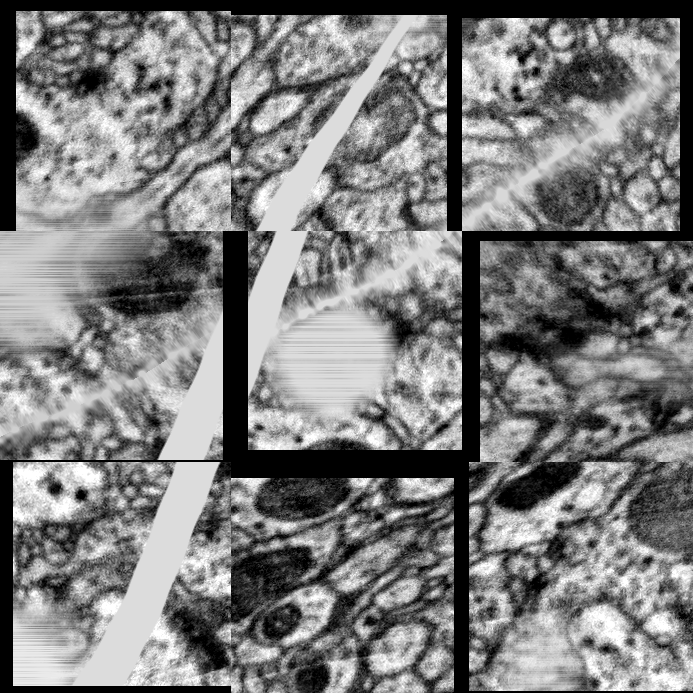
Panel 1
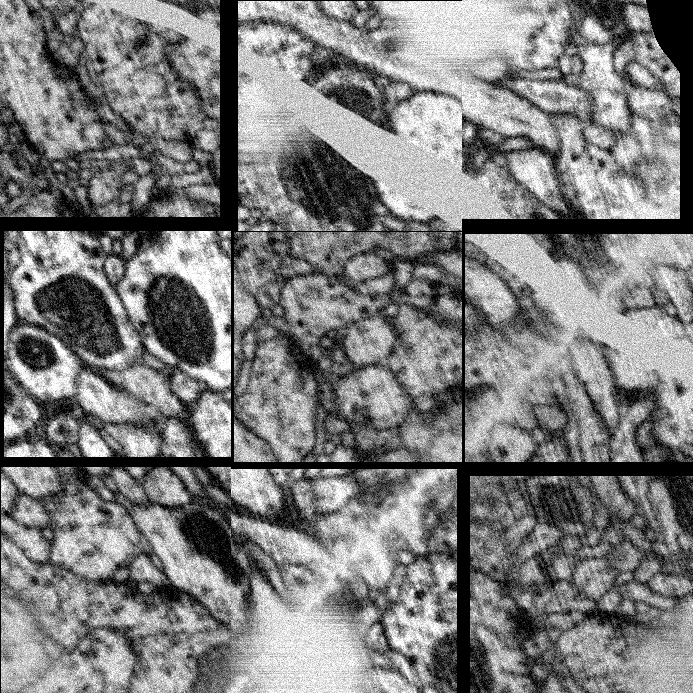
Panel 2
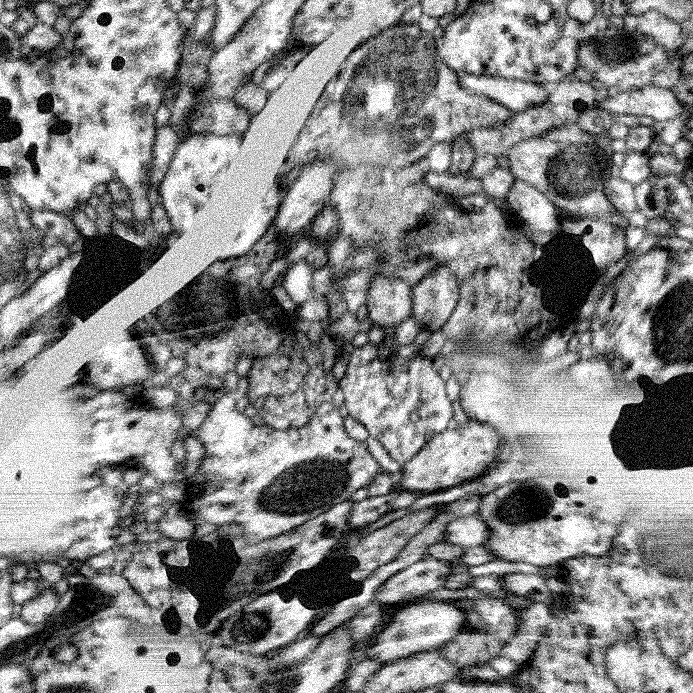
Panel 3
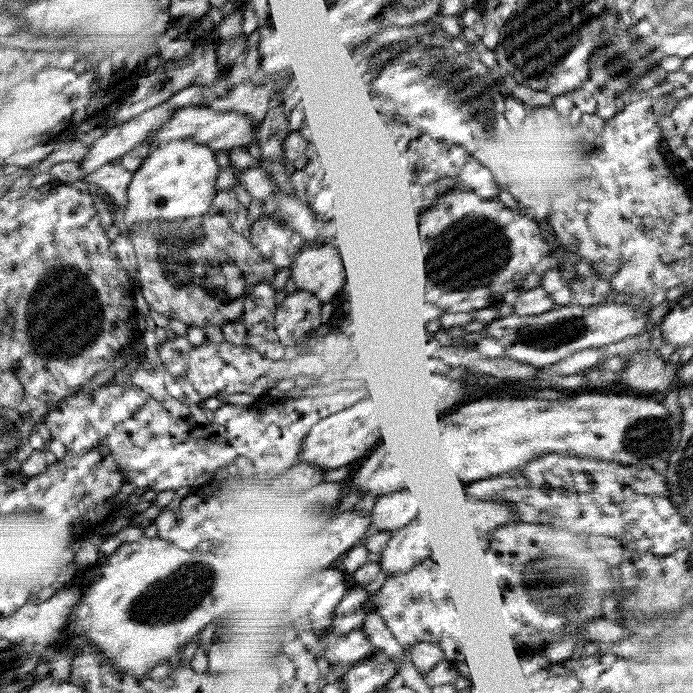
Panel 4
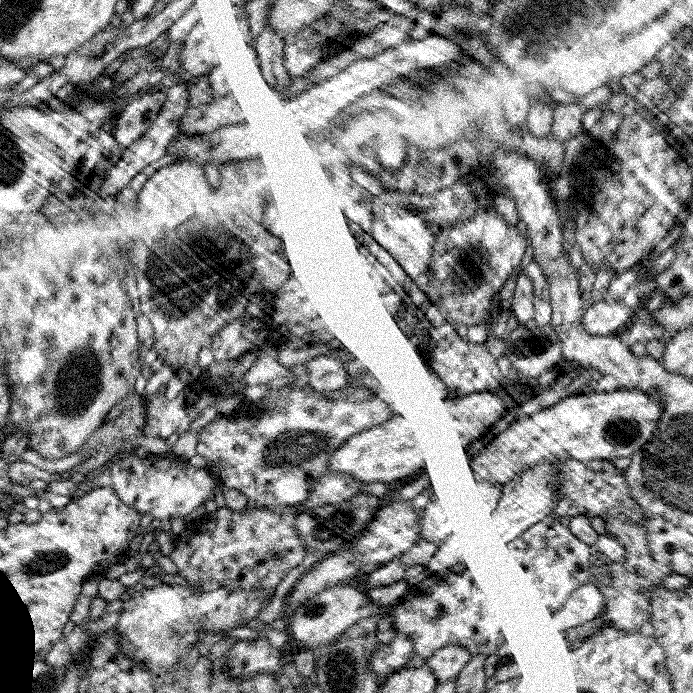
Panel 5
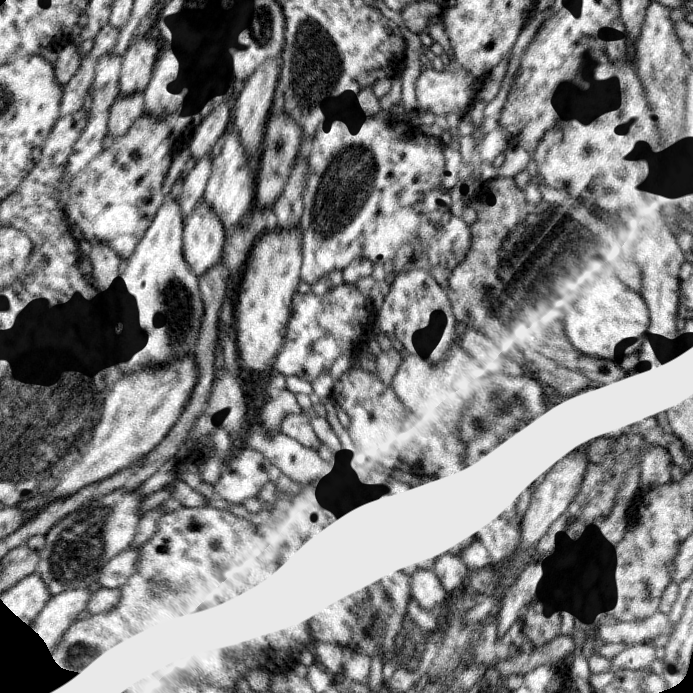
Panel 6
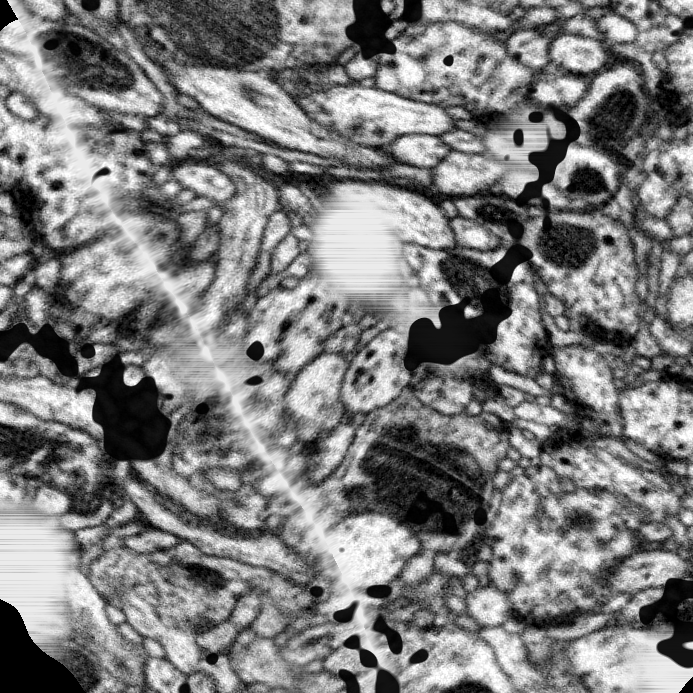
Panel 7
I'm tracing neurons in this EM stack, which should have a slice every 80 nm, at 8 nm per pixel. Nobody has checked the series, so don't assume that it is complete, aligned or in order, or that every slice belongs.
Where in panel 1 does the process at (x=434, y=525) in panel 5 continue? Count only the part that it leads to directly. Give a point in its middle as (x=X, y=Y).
(x=449, y=541)

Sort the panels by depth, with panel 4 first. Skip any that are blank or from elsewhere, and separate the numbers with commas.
4, 5, 7, 6, 2, 1, 3

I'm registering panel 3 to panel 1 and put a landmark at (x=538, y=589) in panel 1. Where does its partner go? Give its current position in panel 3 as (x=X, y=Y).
(x=559, y=614)

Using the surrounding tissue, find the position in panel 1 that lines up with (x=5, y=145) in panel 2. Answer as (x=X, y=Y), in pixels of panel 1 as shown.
(x=68, y=551)

